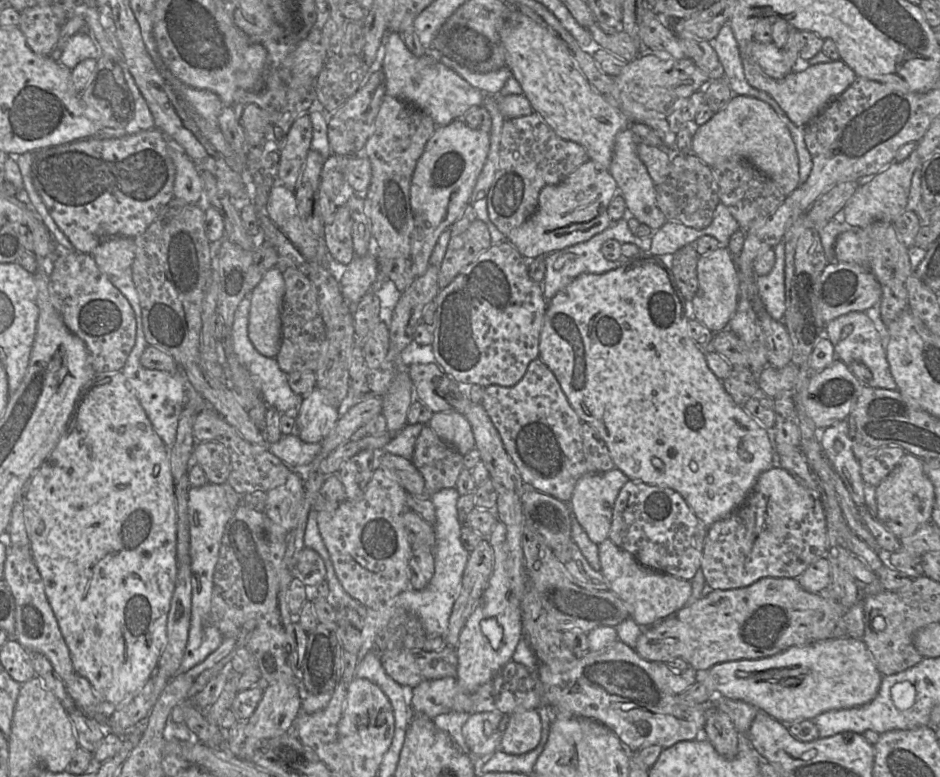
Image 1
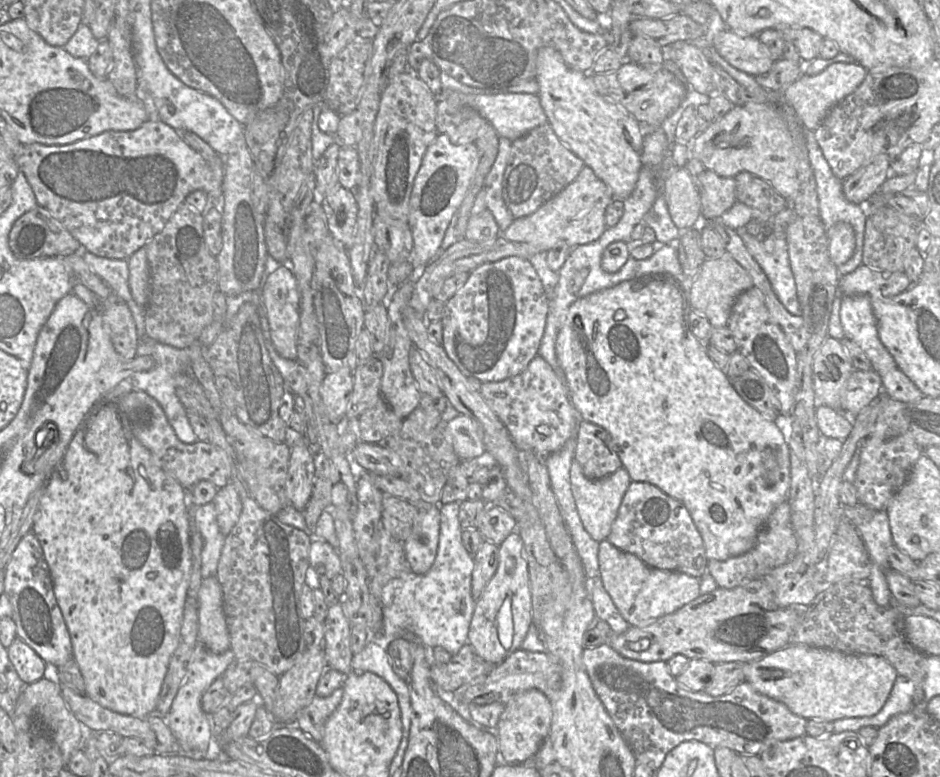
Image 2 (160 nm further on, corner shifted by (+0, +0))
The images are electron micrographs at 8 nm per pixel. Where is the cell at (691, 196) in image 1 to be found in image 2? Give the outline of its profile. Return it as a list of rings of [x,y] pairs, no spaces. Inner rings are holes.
[[[705,169],[700,175],[697,188],[701,201],[701,216],[706,220],[719,218],[736,200],[734,178],[722,177]]]

